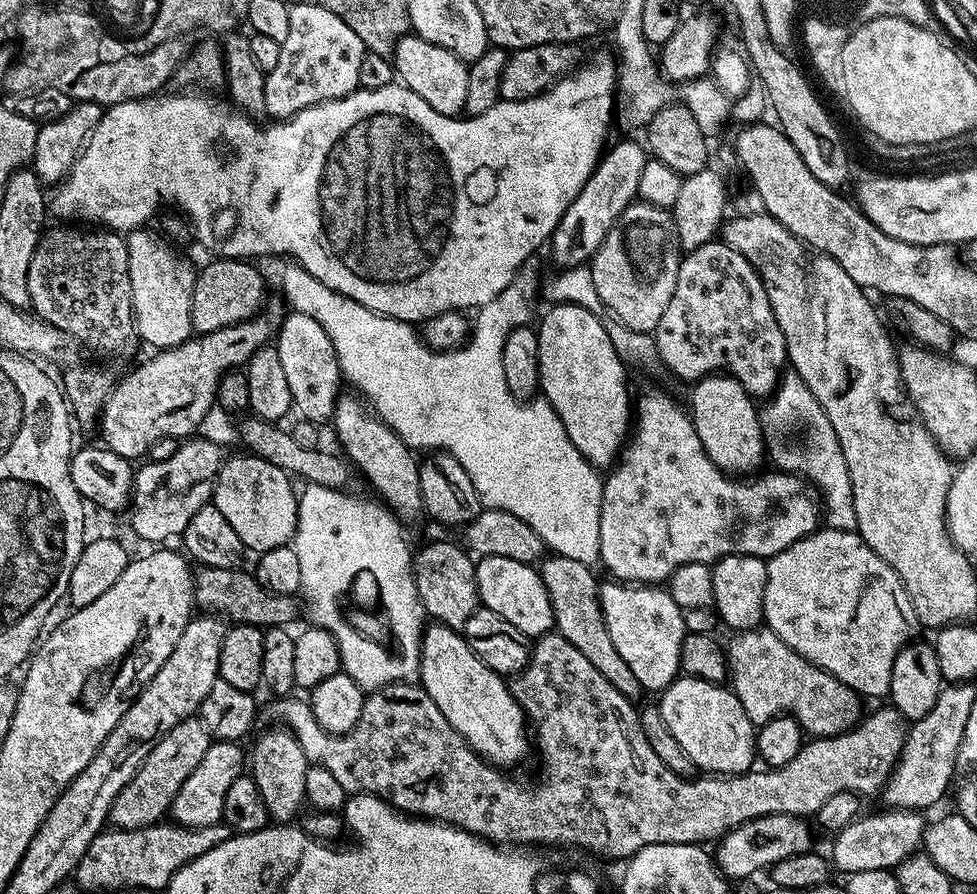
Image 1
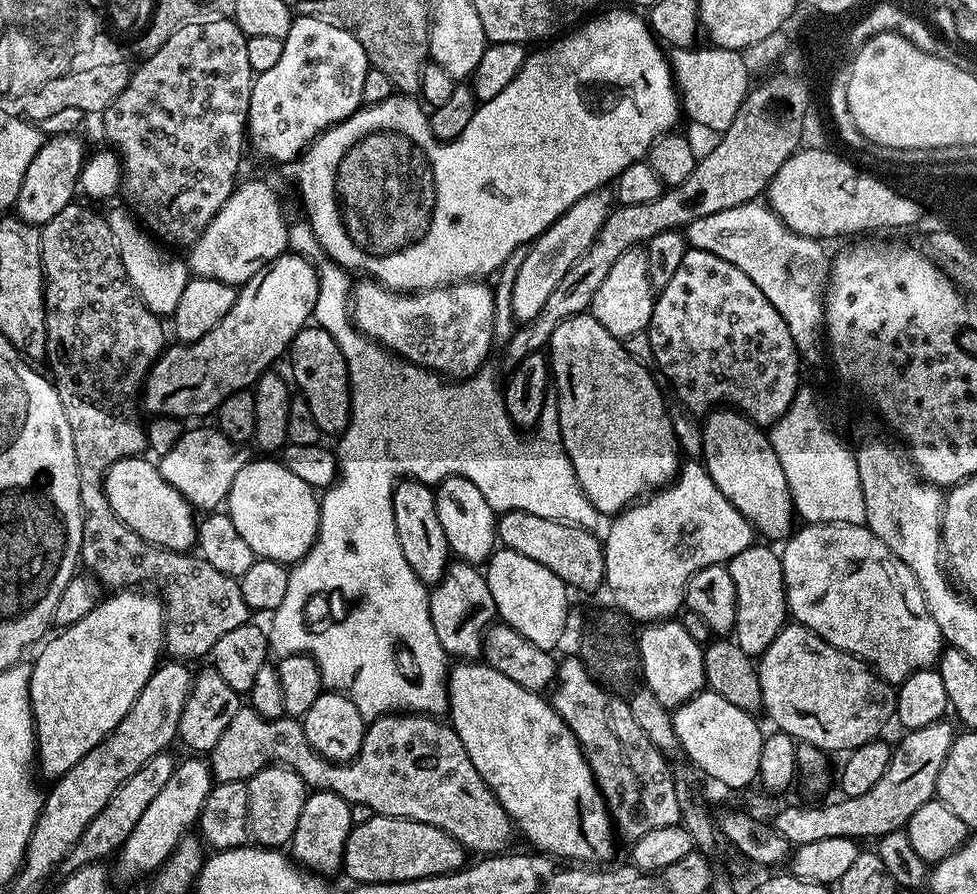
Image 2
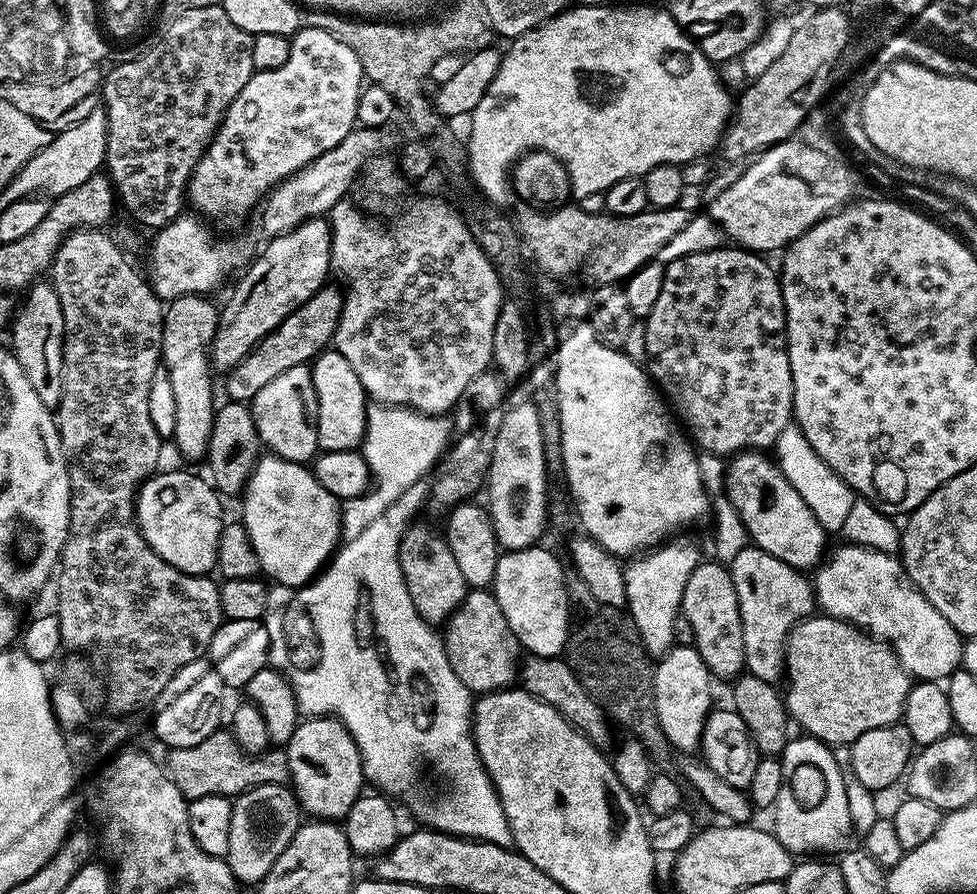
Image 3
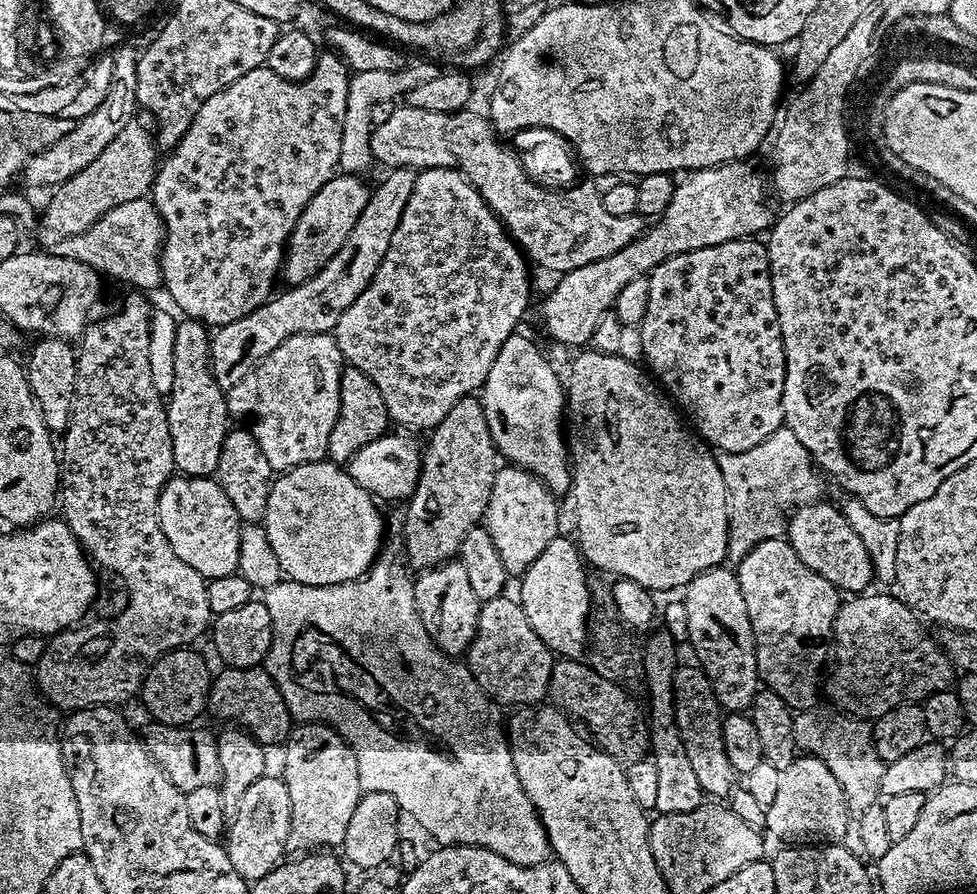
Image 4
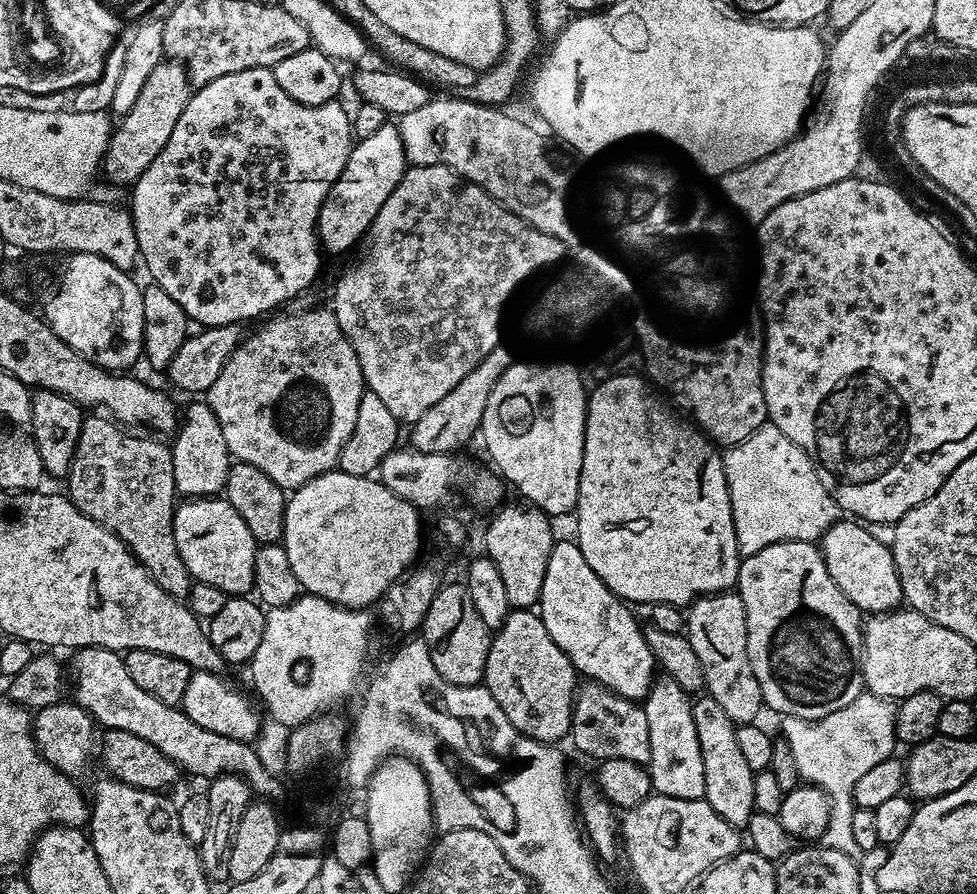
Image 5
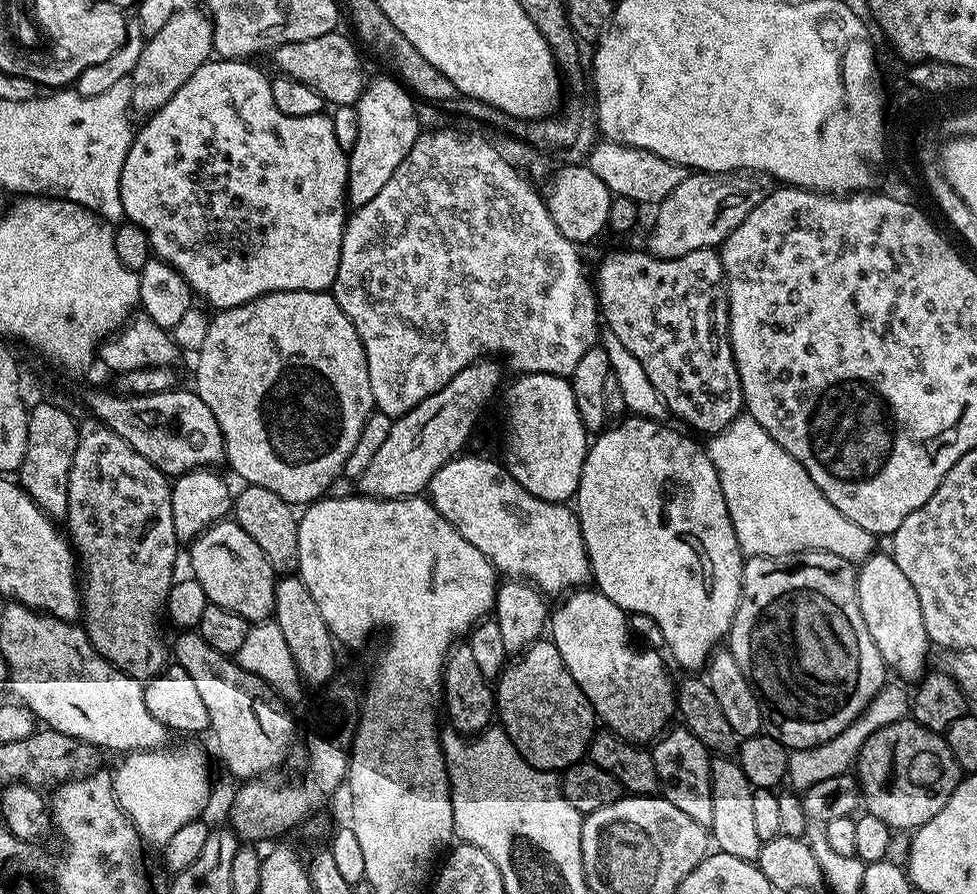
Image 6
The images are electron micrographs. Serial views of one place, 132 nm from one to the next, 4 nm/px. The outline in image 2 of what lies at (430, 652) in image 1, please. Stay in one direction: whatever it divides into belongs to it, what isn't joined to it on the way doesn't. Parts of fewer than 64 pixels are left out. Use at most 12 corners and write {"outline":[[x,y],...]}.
{"outline":[[486,662],[448,674],[447,715],[537,853],[613,859],[580,743]]}

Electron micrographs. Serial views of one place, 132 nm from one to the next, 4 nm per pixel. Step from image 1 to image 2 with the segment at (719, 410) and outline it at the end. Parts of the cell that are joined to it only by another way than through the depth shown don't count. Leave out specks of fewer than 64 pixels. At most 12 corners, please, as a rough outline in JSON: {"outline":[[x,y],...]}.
{"outline":[[735,410],[703,417],[702,463],[765,541],[793,531],[768,432]]}

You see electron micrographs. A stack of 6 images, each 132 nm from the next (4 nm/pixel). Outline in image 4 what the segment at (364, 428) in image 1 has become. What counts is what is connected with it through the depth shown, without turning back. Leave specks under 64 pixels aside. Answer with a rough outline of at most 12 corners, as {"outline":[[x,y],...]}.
{"outline":[[459,562],[424,570],[418,618],[449,658],[468,651],[481,600]]}

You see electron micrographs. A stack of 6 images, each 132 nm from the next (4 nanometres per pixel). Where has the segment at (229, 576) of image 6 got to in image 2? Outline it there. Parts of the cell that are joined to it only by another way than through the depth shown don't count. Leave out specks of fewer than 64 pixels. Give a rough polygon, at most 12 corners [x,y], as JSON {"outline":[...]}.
{"outline":[[143,455],[108,467],[114,514],[149,544],[188,552],[194,509]]}

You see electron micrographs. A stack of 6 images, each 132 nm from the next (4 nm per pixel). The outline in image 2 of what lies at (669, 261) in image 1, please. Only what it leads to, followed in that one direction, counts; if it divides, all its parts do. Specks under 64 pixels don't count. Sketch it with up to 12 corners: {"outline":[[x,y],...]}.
{"outline":[[643,247],[626,250],[590,315],[624,342],[647,329],[656,296]]}

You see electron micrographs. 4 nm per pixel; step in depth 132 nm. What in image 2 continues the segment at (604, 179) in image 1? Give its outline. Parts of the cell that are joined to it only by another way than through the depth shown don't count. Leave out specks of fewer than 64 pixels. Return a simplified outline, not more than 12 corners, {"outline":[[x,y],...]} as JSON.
{"outline":[[607,187],[578,198],[527,245],[513,321],[546,298],[590,250],[614,207]]}

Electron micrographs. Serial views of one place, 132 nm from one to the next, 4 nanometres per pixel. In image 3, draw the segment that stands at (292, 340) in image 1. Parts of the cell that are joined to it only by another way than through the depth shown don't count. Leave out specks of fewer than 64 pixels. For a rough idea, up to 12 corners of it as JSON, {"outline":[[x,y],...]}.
{"outline":[[335,350],[311,361],[318,449],[355,452],[370,397]]}

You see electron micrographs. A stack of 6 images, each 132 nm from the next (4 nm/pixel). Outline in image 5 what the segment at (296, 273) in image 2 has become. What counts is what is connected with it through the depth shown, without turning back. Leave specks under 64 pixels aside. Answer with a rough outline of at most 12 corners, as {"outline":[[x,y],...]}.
{"outline":[[395,123],[356,140],[318,214],[323,251],[367,237],[405,171]]}

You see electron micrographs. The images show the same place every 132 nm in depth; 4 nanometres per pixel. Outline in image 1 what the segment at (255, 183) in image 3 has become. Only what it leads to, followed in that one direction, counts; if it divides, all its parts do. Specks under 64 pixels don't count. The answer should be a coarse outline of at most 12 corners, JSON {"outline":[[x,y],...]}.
{"outline":[[293,3],[265,75],[287,118],[360,88],[362,38],[330,10]]}

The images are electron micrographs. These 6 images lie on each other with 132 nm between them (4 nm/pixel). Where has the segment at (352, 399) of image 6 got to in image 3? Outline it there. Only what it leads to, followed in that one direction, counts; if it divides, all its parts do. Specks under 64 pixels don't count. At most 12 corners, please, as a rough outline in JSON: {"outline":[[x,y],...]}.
{"outline":[[294,366],[250,402],[261,445],[307,465],[318,452],[312,369]]}

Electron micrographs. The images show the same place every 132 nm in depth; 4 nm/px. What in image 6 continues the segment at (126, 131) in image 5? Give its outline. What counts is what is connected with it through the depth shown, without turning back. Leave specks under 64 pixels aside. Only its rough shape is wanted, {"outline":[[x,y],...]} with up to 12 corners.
{"outline":[[178,10],[130,77],[148,118],[213,55],[212,21]]}

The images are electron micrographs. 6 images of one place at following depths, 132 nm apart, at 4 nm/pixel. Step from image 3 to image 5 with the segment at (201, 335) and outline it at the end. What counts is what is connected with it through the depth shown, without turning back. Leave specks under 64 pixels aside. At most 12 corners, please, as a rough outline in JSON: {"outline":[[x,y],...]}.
{"outline":[[208,403],[192,404],[170,447],[177,493],[223,493],[230,457]]}

